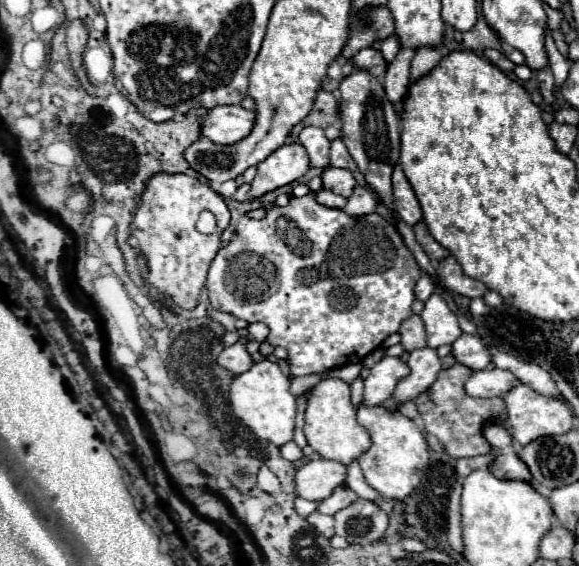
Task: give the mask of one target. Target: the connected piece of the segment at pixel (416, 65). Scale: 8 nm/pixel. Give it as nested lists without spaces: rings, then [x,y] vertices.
[[[421,47],[413,61],[411,61],[411,81],[409,81],[409,87],[413,83],[417,83],[417,79],[429,75],[429,71],[433,71],[433,67],[437,67],[437,63],[443,59],[443,53],[441,49],[433,49],[433,47]]]

